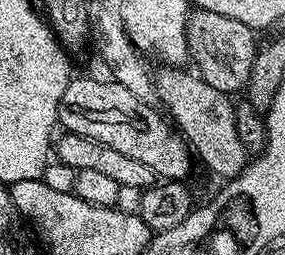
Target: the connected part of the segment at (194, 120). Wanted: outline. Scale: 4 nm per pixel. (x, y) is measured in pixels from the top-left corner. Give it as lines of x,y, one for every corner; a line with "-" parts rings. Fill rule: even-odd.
164,66
161,69
154,76
156,100
163,106
180,135
187,140
199,163
201,160
216,176
236,177
247,166
250,154
238,138
238,126
234,126
236,104
233,97
222,90
214,90
214,86
200,79
199,75
191,71
183,72
183,67

